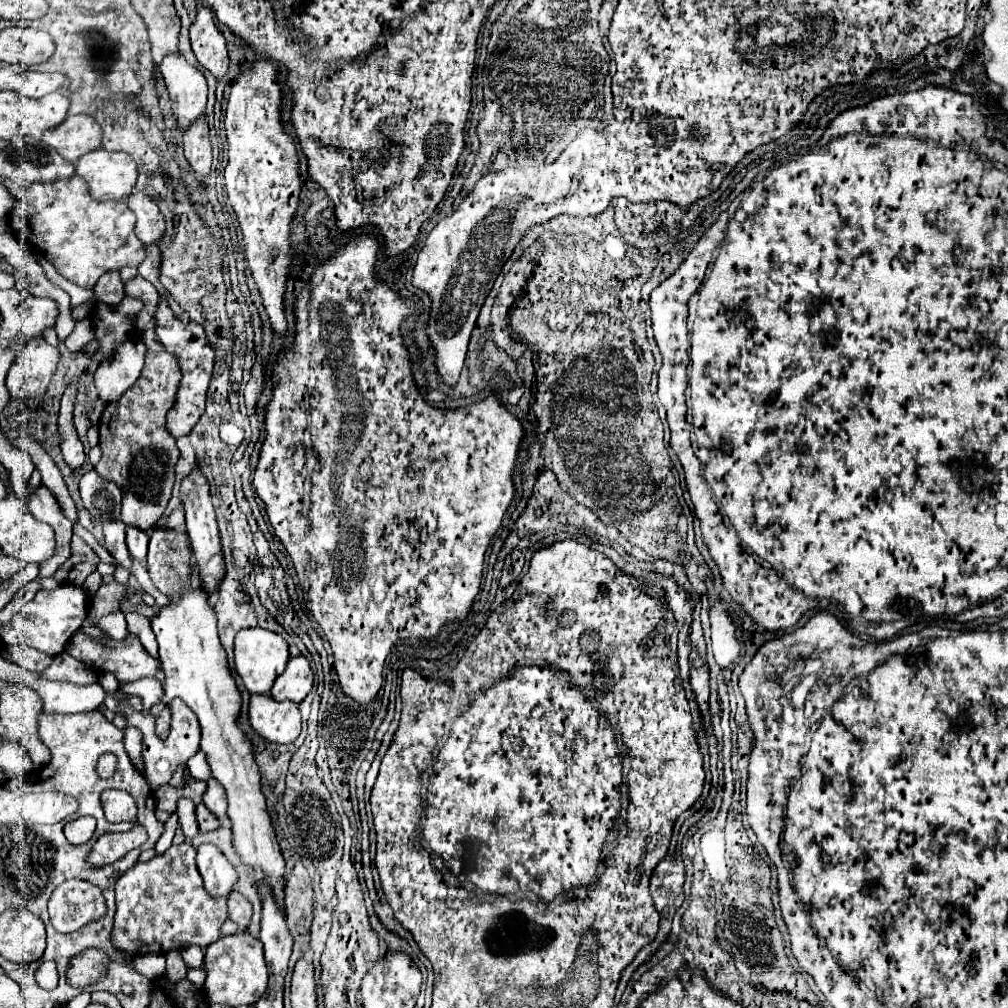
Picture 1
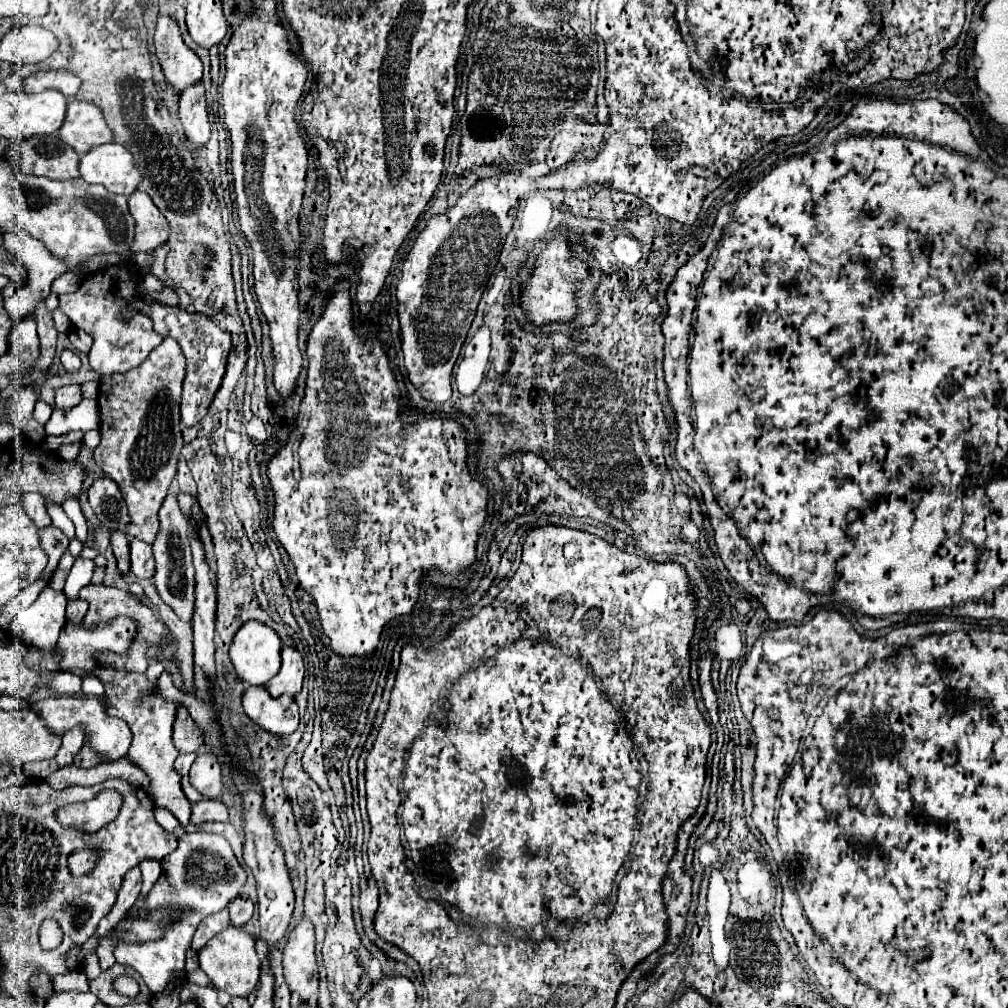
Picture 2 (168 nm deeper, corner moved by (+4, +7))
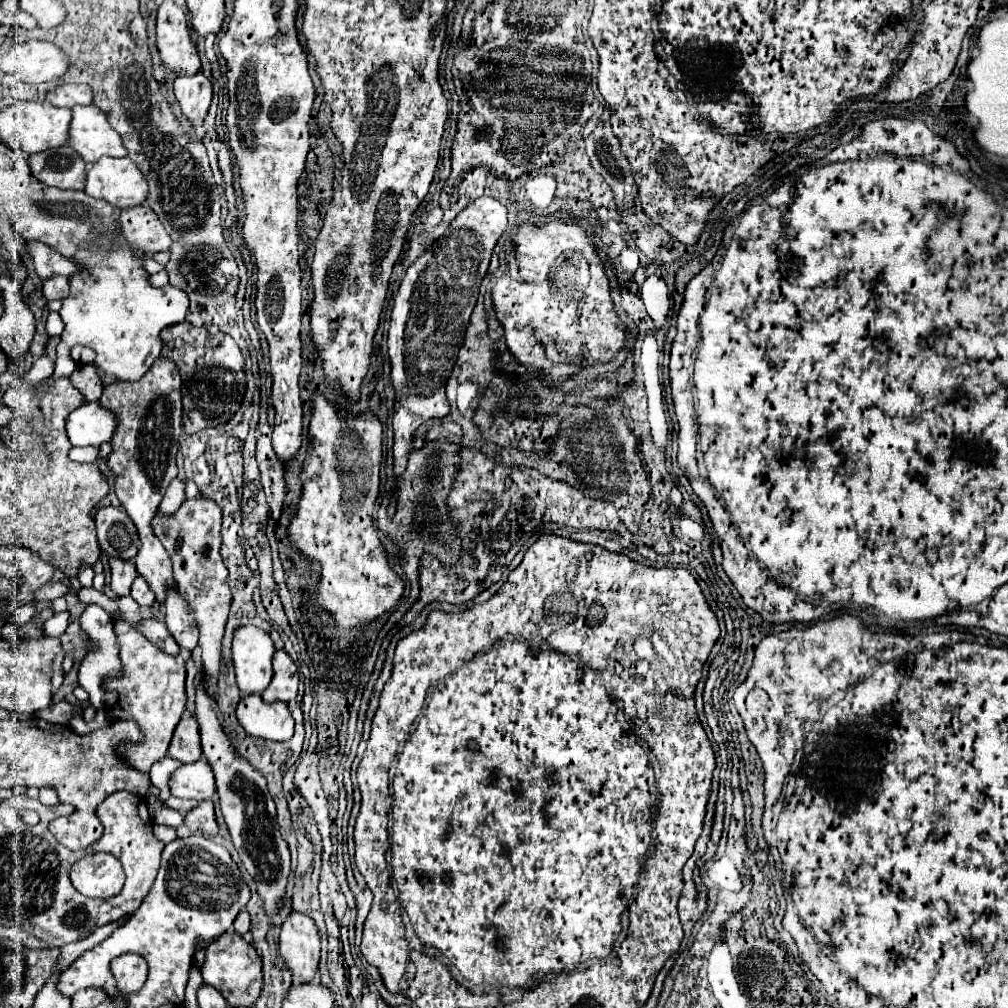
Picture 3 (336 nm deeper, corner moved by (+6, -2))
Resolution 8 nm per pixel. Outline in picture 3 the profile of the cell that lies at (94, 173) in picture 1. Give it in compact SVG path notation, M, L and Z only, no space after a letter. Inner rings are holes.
M102 157L88 167L86 193L94 199L104 199L118 209L126 209L146 201L148 183L128 157Z

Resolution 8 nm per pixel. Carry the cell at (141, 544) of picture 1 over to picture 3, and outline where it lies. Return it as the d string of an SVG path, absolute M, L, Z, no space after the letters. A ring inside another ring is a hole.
M136 577L134 585L132 585L130 597L136 599L136 603L140 605L140 609L146 609L146 607L150 607L150 605L154 603L154 593L150 591L148 583L146 583L142 577Z

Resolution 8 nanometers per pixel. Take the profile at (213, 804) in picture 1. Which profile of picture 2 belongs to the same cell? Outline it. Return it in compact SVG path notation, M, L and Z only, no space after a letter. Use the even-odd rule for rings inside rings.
M206 746L198 750L198 758L190 770L190 784L204 796L204 798L220 798L222 794L222 766L212 756L206 754Z

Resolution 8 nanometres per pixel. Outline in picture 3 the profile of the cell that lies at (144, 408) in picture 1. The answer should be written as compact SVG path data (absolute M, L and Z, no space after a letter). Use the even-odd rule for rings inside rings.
M156 359L150 371L138 383L112 383L104 387L100 397L100 405L110 409L118 419L118 429L112 439L114 451L108 457L108 465L116 475L116 495L124 505L126 513L132 517L138 527L138 535L142 547L134 565L138 575L142 575L148 587L154 591L156 601L162 603L166 599L166 591L174 587L172 579L172 563L166 555L162 543L154 537L150 529L150 521L162 495L166 493L168 483L178 475L176 469L176 451L178 439L182 433L182 403L180 403L180 375L178 367L168 359Z

